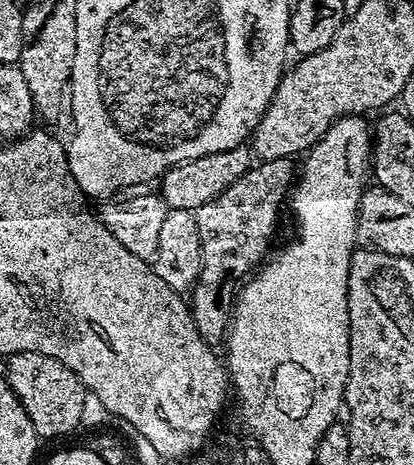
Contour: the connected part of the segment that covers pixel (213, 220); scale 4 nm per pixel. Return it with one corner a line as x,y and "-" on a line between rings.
288,158
256,163
245,175
237,178
229,190
217,194
213,202
205,202
205,206
194,211
203,265
199,280
189,293
189,307
197,334
201,334
209,345
224,343
241,281
250,277
272,251
271,239
279,228
279,211
282,208
284,211
297,176
296,165
294,168
291,164
294,163

